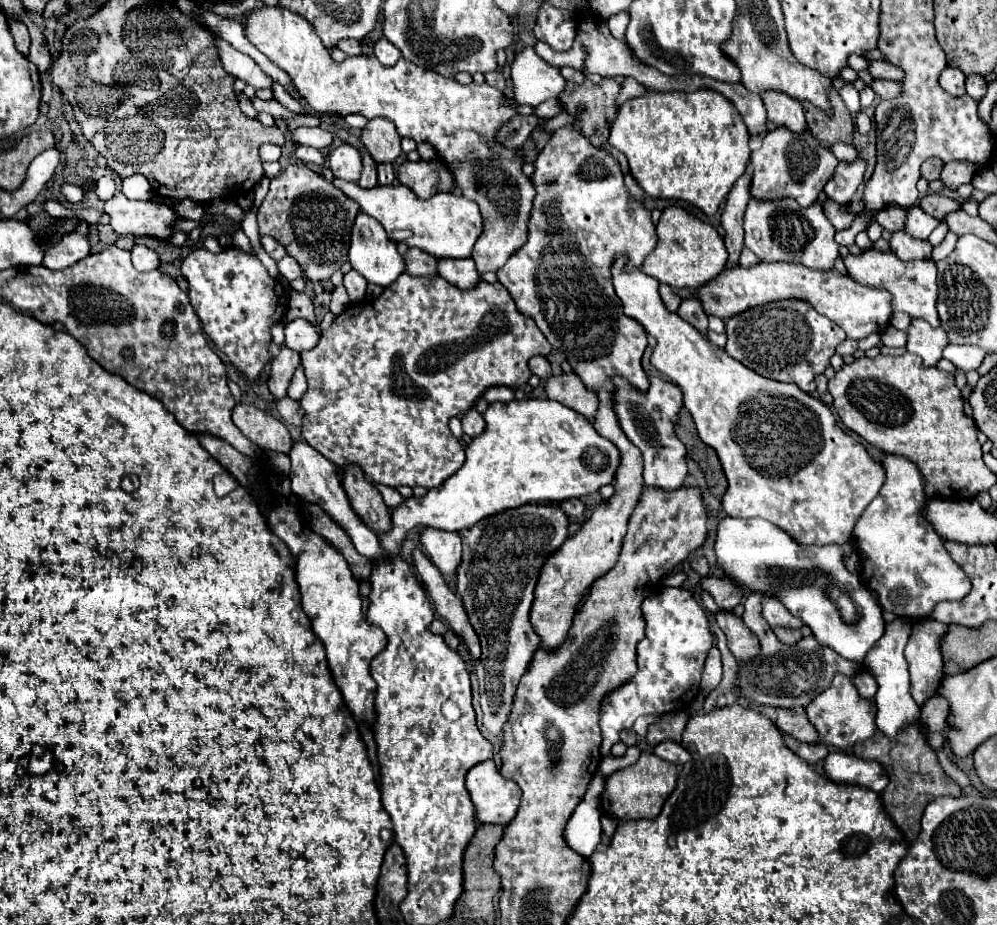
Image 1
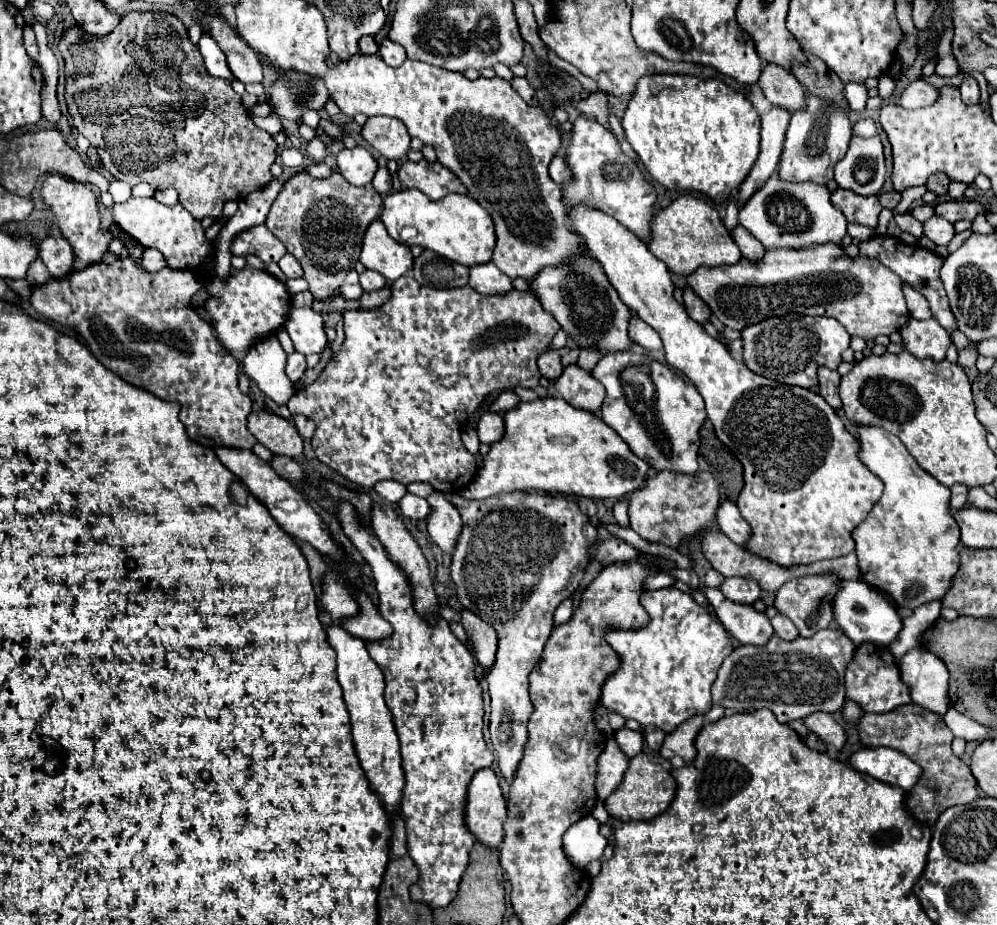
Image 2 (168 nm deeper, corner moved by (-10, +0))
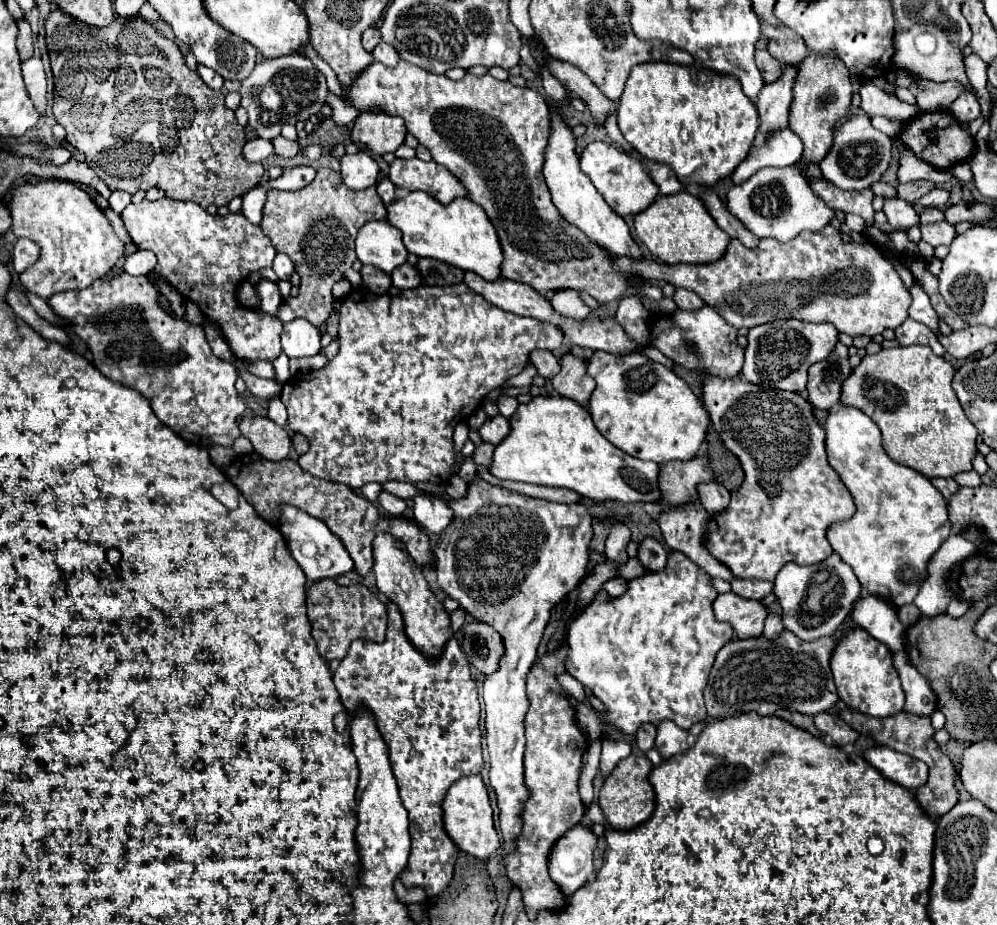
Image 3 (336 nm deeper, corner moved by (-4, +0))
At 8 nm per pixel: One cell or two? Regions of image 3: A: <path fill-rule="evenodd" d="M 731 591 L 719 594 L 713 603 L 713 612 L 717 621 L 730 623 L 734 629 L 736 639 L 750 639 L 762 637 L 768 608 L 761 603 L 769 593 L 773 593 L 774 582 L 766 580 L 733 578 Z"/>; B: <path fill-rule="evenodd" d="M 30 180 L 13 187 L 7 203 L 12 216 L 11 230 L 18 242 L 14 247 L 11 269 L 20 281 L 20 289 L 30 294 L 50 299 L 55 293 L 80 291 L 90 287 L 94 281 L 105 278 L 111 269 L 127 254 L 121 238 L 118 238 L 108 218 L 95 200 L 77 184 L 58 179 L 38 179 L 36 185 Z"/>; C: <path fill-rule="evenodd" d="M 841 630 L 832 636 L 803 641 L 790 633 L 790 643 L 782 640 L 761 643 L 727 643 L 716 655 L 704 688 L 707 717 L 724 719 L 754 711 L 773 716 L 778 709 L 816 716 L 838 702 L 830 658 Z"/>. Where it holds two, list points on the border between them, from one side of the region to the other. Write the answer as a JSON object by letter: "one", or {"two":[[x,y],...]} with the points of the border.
{"A":{"two":[[731,591],[746,598],[759,600]]},"B":{"two":[[18,239],[27,238],[31,240],[38,247],[38,255],[37,259],[17,277]]},"C":"one"}

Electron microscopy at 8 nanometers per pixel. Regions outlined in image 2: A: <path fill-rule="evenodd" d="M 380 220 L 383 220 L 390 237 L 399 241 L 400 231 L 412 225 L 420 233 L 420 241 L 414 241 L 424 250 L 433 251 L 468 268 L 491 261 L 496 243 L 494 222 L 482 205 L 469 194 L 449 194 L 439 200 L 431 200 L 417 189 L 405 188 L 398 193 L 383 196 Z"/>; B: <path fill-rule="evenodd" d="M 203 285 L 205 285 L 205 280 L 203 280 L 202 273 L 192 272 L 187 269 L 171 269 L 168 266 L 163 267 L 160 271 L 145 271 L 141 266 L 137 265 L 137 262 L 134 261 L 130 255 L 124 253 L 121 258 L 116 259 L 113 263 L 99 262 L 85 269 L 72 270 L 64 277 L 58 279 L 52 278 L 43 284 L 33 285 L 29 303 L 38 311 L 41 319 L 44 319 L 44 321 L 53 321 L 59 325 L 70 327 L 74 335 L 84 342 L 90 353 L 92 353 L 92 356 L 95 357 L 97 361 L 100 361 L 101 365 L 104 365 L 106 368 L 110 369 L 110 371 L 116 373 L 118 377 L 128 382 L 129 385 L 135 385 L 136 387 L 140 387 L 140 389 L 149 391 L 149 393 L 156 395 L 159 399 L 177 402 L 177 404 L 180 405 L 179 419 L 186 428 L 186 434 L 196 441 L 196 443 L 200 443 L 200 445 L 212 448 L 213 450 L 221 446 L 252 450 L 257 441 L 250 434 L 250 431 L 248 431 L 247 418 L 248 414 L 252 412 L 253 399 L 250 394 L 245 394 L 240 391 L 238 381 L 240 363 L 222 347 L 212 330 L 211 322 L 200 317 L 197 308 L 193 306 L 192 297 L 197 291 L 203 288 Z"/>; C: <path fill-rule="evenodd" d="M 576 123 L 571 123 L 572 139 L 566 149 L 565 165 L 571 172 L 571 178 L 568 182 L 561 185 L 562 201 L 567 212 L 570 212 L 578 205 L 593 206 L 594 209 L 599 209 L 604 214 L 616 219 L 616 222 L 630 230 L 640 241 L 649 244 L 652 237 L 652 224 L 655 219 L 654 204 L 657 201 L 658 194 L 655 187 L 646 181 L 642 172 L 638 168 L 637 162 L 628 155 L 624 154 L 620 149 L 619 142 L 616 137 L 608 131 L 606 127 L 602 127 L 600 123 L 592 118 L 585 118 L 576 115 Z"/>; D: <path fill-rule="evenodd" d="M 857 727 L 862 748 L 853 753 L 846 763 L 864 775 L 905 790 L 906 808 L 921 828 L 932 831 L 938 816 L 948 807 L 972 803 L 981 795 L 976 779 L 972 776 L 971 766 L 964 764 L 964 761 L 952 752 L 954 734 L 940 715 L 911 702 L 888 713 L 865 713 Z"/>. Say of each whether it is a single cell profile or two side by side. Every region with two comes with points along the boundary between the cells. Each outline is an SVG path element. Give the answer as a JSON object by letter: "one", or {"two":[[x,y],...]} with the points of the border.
{"A":"one","B":"one","C":"one","D":{"two":[[862,746],[895,748],[920,767],[917,780],[905,791]]}}

